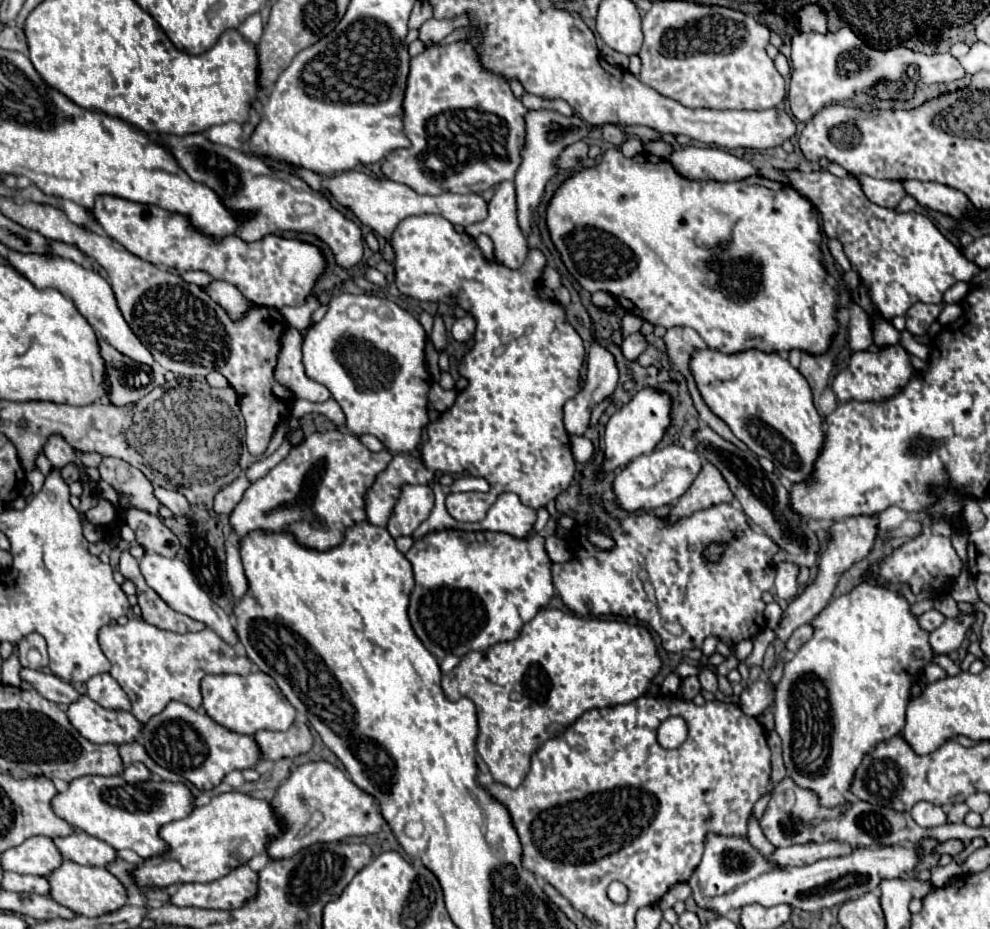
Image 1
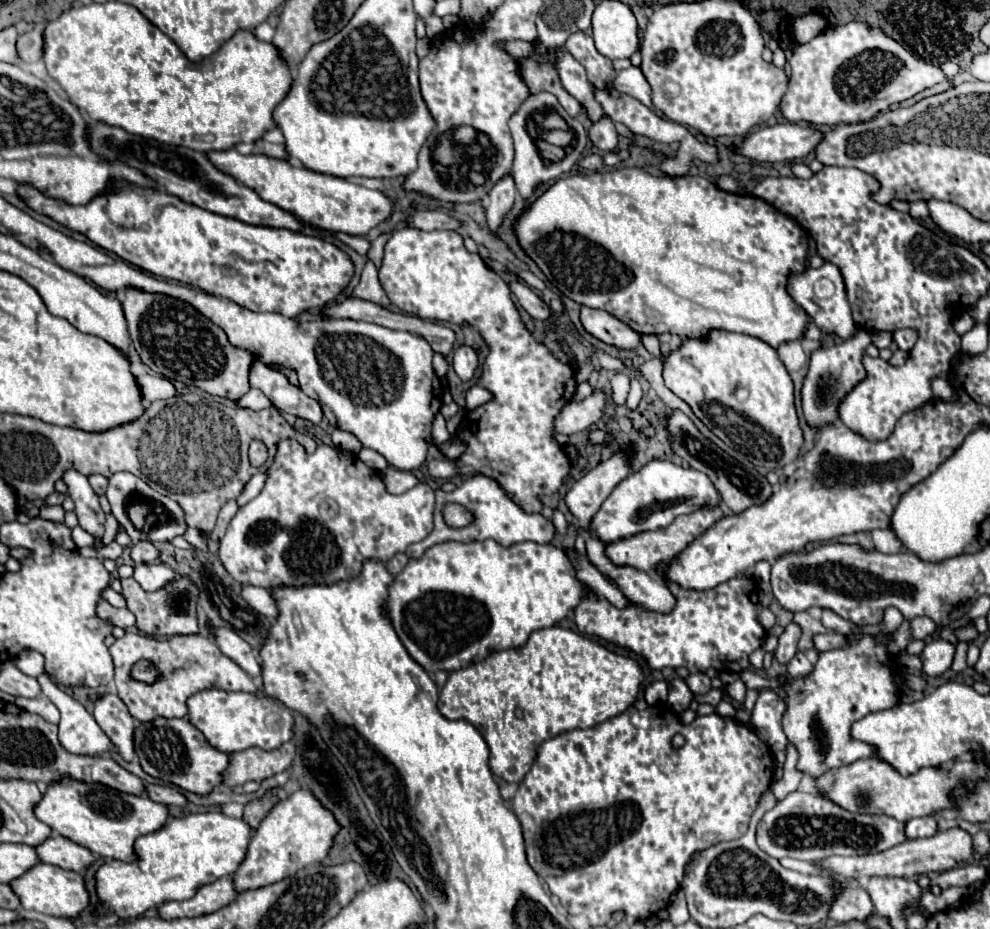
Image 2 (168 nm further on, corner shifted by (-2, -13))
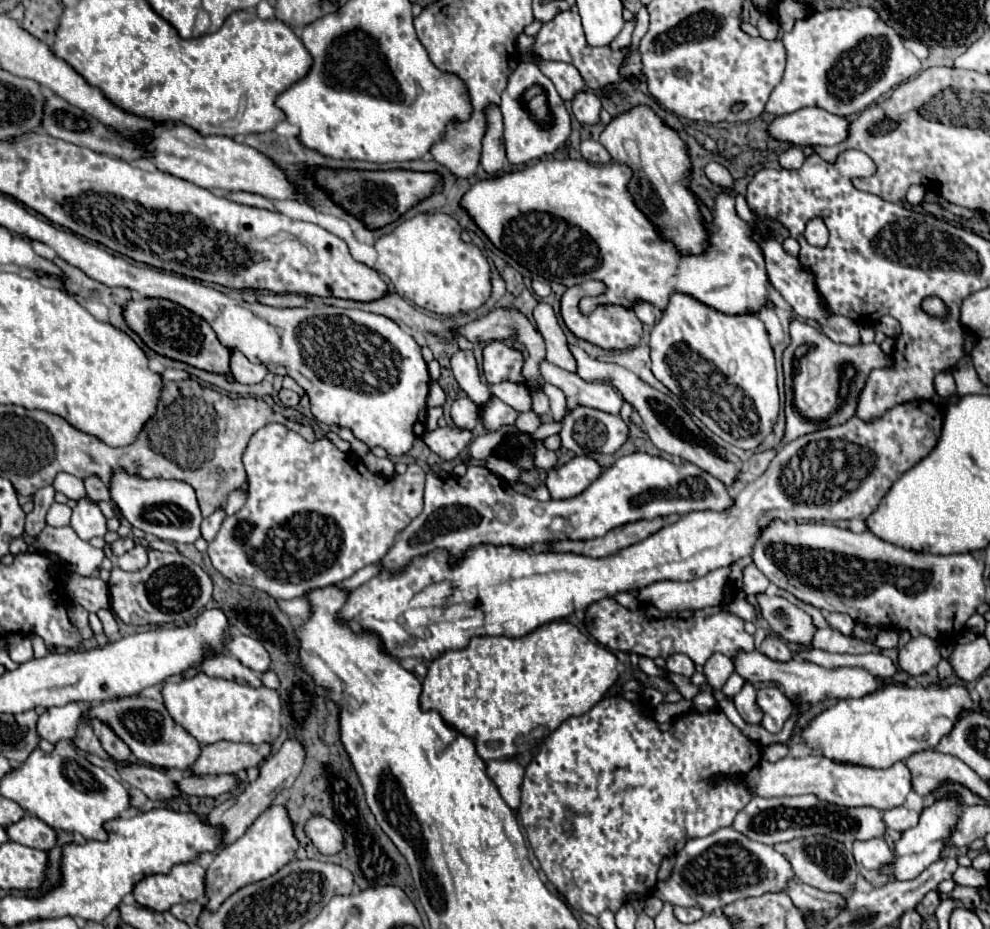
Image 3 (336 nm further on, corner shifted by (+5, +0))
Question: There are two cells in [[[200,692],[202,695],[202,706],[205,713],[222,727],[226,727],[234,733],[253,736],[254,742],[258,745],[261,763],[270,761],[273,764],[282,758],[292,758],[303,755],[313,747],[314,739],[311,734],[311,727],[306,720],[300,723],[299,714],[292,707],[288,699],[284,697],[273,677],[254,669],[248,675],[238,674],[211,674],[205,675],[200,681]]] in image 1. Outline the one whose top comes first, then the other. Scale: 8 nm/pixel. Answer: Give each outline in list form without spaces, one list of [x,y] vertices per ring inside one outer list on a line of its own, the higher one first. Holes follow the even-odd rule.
[[[254,669],[248,675],[211,674],[200,681],[202,706],[205,713],[222,727],[234,733],[254,736],[261,730],[287,731],[299,714],[284,697],[273,677]]]
[[[296,719],[287,731],[261,730],[254,733],[254,742],[258,745],[261,763],[273,764],[282,758],[303,755],[313,747],[314,739],[311,727],[306,720]]]

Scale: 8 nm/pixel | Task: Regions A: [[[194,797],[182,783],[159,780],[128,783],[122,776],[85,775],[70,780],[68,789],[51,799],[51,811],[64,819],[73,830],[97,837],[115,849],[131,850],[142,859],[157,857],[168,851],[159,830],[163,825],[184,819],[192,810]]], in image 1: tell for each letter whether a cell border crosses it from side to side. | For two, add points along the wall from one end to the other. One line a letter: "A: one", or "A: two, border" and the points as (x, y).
A: one

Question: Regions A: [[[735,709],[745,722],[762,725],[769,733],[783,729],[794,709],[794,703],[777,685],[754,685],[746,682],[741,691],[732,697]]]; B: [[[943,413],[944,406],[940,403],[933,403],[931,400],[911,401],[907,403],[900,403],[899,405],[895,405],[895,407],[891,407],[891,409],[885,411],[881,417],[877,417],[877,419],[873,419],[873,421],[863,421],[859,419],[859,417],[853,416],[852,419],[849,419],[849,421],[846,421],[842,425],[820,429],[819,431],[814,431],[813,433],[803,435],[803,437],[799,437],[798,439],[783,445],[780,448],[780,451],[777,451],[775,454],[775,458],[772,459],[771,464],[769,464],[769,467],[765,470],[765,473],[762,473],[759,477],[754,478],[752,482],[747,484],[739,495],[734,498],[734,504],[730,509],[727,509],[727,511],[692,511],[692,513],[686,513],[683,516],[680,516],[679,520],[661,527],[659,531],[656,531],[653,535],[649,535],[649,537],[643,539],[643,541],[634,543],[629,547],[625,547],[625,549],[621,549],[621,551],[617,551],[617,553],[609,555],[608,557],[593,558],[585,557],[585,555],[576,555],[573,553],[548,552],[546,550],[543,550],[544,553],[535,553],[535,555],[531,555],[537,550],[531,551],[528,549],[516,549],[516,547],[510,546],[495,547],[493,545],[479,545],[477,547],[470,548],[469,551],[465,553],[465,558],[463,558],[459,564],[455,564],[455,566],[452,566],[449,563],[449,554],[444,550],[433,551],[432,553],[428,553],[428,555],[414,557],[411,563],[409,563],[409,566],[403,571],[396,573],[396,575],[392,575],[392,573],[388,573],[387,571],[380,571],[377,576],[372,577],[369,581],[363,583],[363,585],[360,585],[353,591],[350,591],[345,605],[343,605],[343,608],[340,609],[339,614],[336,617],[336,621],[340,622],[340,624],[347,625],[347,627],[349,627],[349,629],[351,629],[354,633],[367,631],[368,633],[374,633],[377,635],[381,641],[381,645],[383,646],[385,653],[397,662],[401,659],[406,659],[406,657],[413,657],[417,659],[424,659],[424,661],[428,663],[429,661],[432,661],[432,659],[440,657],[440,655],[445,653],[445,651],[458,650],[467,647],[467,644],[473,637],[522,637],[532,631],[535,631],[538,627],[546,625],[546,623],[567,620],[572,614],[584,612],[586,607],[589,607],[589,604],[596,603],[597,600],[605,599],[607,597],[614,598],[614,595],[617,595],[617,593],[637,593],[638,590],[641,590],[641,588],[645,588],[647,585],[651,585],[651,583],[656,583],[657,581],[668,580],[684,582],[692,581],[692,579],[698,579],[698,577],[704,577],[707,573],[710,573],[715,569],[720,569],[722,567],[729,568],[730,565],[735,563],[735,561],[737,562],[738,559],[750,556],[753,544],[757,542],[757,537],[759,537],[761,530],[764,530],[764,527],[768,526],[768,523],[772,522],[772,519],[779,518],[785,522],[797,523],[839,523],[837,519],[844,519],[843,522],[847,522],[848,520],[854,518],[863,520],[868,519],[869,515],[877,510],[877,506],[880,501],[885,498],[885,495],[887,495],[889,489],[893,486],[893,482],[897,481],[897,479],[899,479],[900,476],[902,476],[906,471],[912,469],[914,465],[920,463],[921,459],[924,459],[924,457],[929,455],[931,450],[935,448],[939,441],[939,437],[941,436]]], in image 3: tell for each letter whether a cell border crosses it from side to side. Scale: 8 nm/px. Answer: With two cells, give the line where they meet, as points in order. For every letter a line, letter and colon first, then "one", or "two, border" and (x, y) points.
A: two, border (758, 687), (756, 690), (756, 702), (763, 715), (760, 723)
B: one

